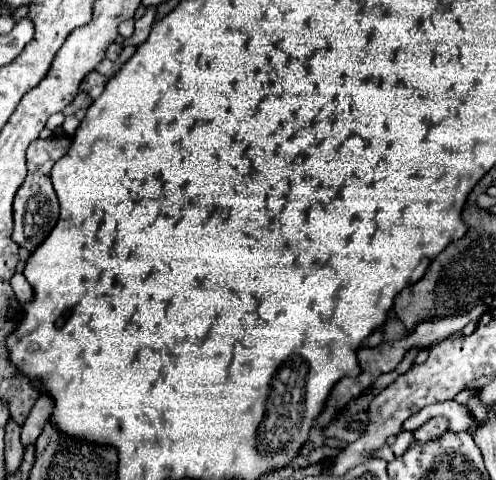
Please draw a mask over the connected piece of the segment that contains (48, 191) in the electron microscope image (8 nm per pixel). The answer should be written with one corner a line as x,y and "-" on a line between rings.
59,134
59,136
51,136
47,140
37,138
27,148
27,170
29,170
29,174
15,194
15,202
13,202
15,228
13,228
13,234
11,234
11,238
21,248
25,248
27,252
33,252
49,236
49,232
55,228
55,224
59,220
59,202
57,202
55,190
53,190
49,172
51,172
53,164
61,156
65,156
69,146
71,146
71,138
67,134

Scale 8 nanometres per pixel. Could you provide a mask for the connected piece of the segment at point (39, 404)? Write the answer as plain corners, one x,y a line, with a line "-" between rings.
41,394
41,396
39,396
39,400
35,402
35,406
33,406
33,410
31,410
25,426
23,426
23,428
27,428
27,430
21,432
21,442
35,442
35,440
37,440
37,436
39,436
41,430
43,430
43,426
45,426
45,424
49,422
49,418
51,418
53,404
55,404
55,400
53,400
49,394

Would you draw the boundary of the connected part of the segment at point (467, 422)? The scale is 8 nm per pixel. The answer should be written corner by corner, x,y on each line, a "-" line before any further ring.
455,400
449,402
437,402
437,404
429,404
425,406
421,412
413,414
413,418
407,418
405,424
401,426
401,430
409,430
413,432
417,426
421,426
425,420
433,418
433,416
445,416
449,418
449,428
459,432
459,430
469,430
469,426
473,424
473,420
469,418
469,412
465,410
463,404
457,404

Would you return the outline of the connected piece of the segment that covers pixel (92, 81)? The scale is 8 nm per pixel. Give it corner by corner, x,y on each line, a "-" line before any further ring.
97,71
89,73
80,84
80,91
88,93
93,100
97,99
104,90
106,78

